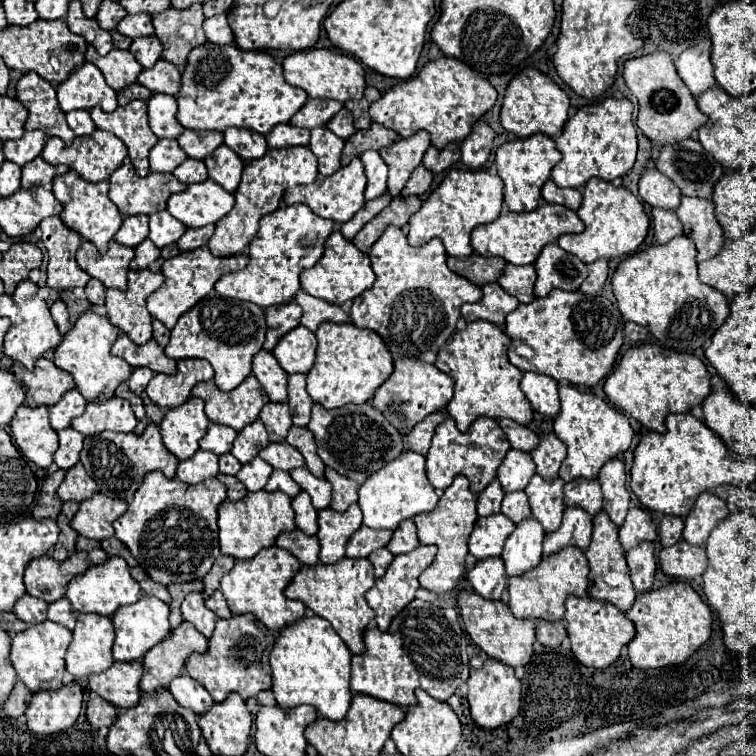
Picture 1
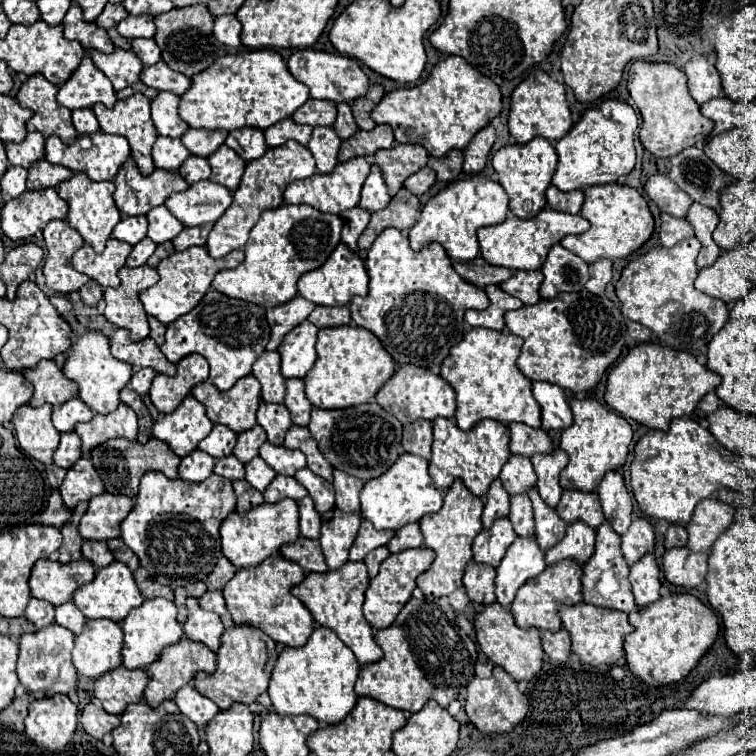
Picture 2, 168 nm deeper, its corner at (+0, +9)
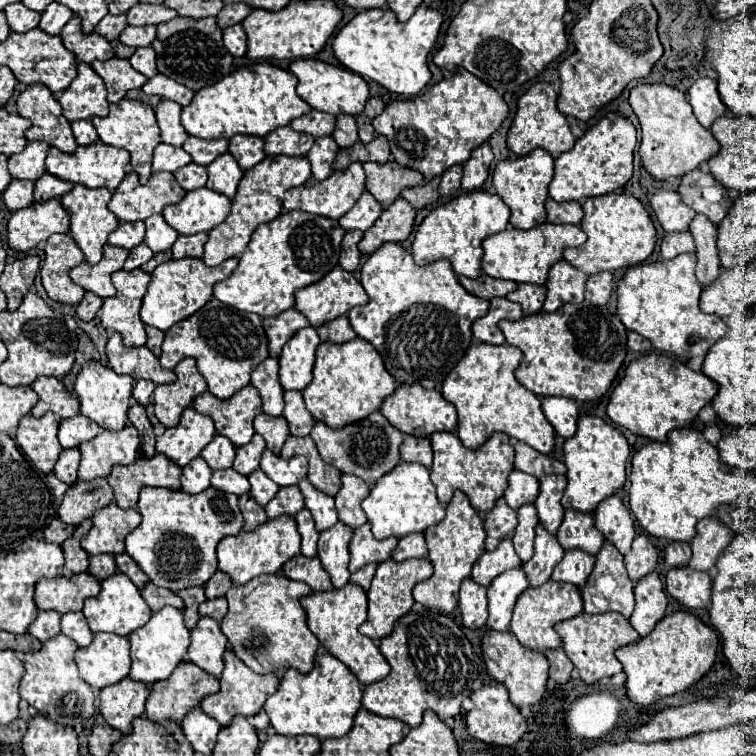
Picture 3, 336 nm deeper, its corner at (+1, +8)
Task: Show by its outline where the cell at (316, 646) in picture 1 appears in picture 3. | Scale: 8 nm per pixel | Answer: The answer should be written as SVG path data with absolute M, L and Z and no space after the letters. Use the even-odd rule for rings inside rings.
M328 653L316 655L316 665L308 675L294 669L286 671L280 687L270 699L266 699L264 711L270 717L270 725L278 735L314 735L320 739L342 737L350 731L354 715L362 707L362 685L348 671L348 667Z

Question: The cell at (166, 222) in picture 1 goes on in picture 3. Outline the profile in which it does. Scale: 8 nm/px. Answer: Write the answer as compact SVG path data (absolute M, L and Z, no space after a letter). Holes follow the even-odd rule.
M152 215L150 219L144 221L146 223L146 237L144 237L144 243L150 245L150 249L154 253L160 253L160 251L168 251L178 233L164 221L162 215Z

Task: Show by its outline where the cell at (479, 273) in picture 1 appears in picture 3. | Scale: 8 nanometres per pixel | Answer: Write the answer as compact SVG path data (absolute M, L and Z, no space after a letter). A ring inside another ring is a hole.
M480 275L478 279L466 279L460 277L460 285L482 299L494 299L494 297L506 297L510 291L514 291L518 287L518 283L514 281L500 281L500 279L490 279L488 275Z

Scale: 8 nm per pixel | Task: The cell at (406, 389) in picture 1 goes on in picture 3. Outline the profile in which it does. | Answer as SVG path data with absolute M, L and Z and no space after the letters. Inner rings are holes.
M400 383L394 395L384 399L380 413L386 415L386 419L396 429L400 429L406 435L414 435L414 437L430 437L436 431L456 431L456 425L458 425L454 405L448 403L438 391L428 391L418 383L412 383L412 385Z

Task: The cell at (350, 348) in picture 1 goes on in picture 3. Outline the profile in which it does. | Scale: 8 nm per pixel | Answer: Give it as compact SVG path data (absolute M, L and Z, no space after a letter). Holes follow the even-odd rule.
M356 337L354 341L342 345L336 343L318 345L314 379L302 391L302 395L304 395L306 409L312 413L312 417L336 429L366 419L366 415L378 411L382 401L388 395L392 395L394 389L396 389L396 381L386 371L378 351L370 343L364 343L360 337Z

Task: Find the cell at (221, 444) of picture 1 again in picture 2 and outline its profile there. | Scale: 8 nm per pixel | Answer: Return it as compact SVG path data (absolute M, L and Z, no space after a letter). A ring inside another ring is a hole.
M215 424L211 434L199 442L199 450L211 454L213 458L223 458L223 456L231 454L235 440L237 440L237 434L229 426Z

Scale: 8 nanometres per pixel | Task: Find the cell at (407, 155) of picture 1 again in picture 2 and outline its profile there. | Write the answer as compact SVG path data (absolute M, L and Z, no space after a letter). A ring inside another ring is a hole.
M395 144L389 150L379 150L373 154L373 162L381 168L391 196L397 194L405 178L427 164L427 158L427 150L415 144Z

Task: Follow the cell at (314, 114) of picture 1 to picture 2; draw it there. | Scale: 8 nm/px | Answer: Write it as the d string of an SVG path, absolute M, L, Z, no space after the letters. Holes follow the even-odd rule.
M309 98L291 118L297 124L309 124L309 126L333 126L337 116L335 110L335 102L327 102L327 100L315 100Z

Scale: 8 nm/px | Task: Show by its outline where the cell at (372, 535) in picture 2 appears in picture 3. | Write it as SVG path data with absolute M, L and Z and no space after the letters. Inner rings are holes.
M370 523L354 529L354 535L350 539L350 573L358 571L368 563L376 563L376 565L384 563L386 559L390 559L396 543L398 539L394 537L382 541L374 539L370 531Z

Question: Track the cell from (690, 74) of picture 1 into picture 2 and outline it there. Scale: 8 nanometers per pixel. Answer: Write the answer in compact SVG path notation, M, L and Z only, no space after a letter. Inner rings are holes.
M701 54L693 56L683 66L683 70L689 78L689 90L691 90L691 96L695 98L697 104L703 104L703 102L723 94L721 76L719 76L715 64L707 60L707 56L701 56Z

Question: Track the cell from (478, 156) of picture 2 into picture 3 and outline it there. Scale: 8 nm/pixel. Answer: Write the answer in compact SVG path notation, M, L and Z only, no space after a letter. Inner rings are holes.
M488 143L476 147L472 151L472 157L464 163L464 177L462 177L462 189L464 191L476 191L484 185L488 179L488 169L492 163L494 155Z

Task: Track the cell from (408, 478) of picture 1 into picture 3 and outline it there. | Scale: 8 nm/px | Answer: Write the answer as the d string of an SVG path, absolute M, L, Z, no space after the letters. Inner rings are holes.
M400 463L394 467L394 471L384 475L362 501L362 509L372 525L376 539L400 539L408 533L424 533L428 527L438 525L446 515L446 507L436 497L436 487L430 481L428 469L418 463Z

